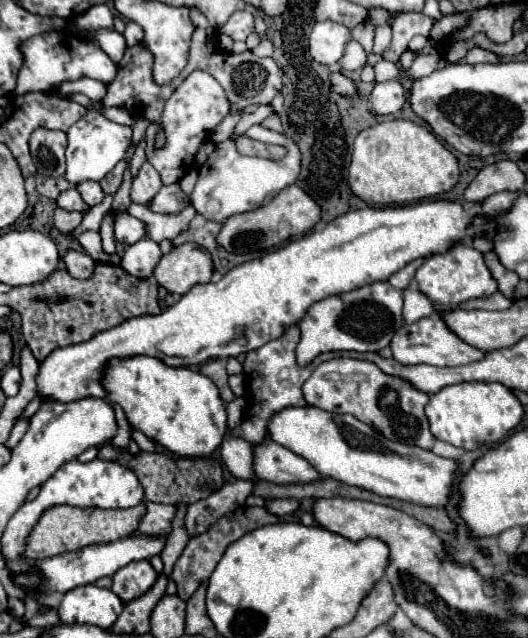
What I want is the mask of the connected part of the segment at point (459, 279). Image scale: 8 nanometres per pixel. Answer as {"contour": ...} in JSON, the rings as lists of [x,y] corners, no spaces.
{"contour":[[[460,243],[460,245],[452,247],[444,255],[432,255],[432,257],[428,257],[420,265],[420,269],[416,271],[414,279],[418,283],[418,289],[434,305],[440,305],[440,307],[456,307],[462,301],[488,297],[494,291],[498,291],[498,283],[492,277],[490,269],[486,267],[484,255],[480,251],[476,251],[472,245],[468,245],[468,243]]]}

